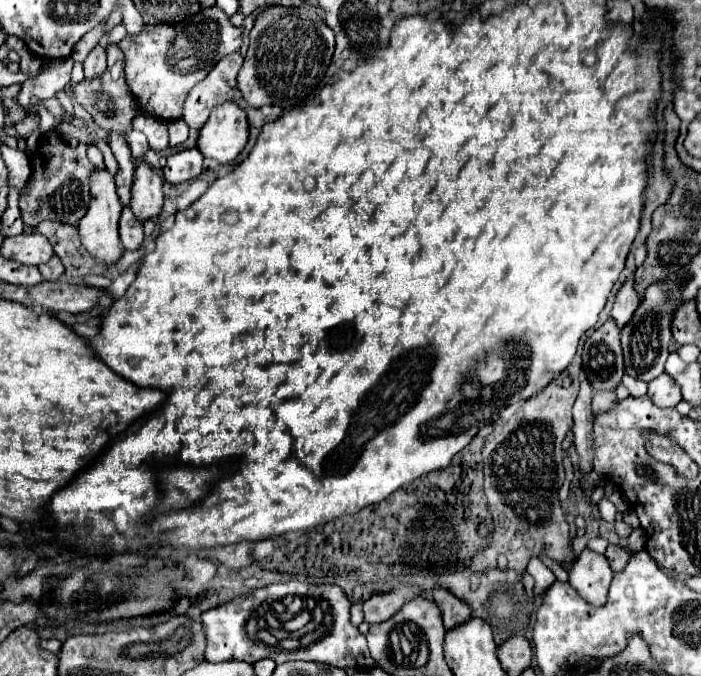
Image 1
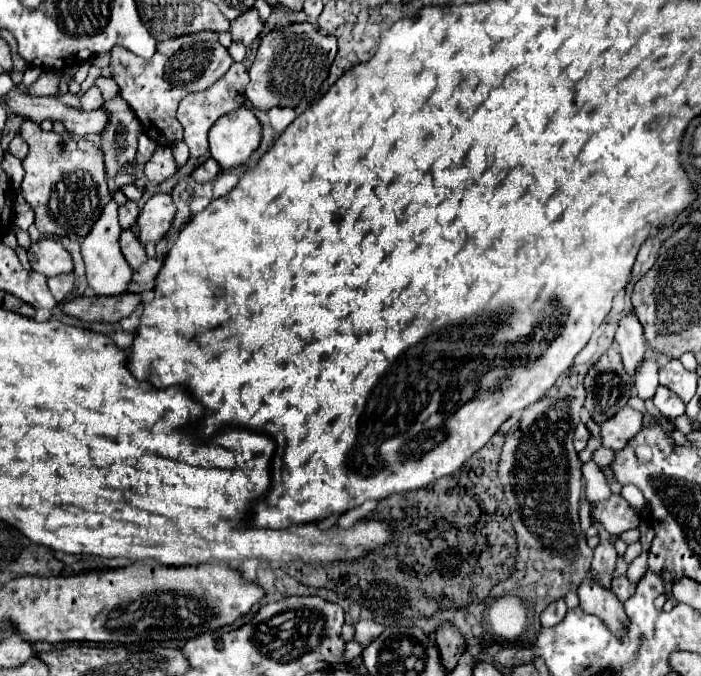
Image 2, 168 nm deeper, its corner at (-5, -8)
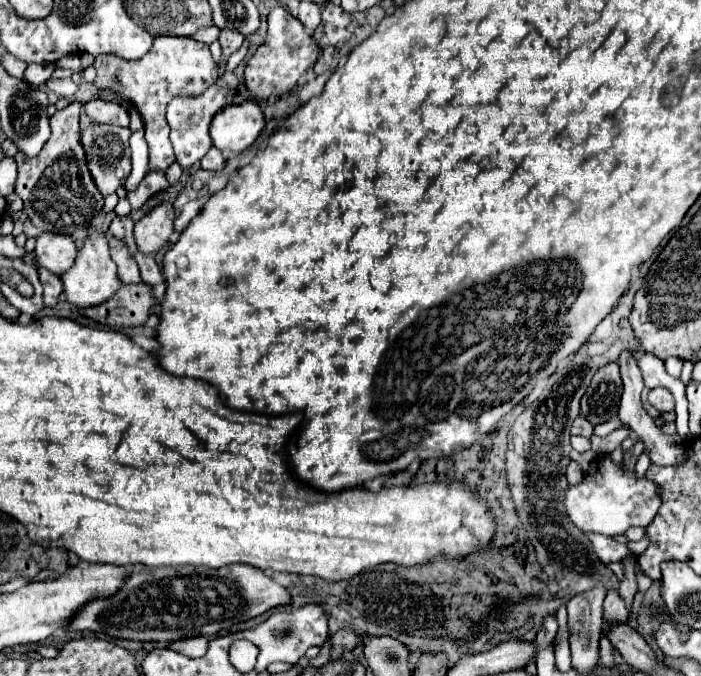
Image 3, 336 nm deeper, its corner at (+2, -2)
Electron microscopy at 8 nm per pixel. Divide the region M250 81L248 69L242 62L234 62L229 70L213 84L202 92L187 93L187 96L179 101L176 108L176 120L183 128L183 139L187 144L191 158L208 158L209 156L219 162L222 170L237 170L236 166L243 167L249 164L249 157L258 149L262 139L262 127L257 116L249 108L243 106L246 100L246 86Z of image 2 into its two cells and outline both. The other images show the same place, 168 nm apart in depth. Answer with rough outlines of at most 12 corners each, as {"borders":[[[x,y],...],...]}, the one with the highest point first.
{"borders":[[[234,62],[202,92],[187,93],[176,120],[191,158],[208,158],[208,133],[242,107],[248,69]],[[249,108],[221,116],[208,133],[222,170],[249,164],[262,127]]]}

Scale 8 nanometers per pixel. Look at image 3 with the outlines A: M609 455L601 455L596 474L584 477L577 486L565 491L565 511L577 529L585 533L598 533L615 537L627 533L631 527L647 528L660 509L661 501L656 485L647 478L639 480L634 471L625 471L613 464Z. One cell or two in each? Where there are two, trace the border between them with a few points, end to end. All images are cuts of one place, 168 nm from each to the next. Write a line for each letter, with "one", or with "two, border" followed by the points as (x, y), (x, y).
A: one

